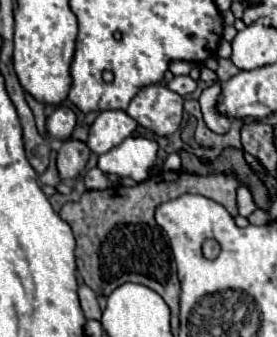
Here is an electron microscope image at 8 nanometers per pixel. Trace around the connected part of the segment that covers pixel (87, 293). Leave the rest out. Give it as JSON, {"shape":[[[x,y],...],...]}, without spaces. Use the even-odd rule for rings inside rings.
{"shape":[[[79,286],[79,302],[87,320],[101,320],[101,308],[97,302],[95,292],[89,286]]]}

